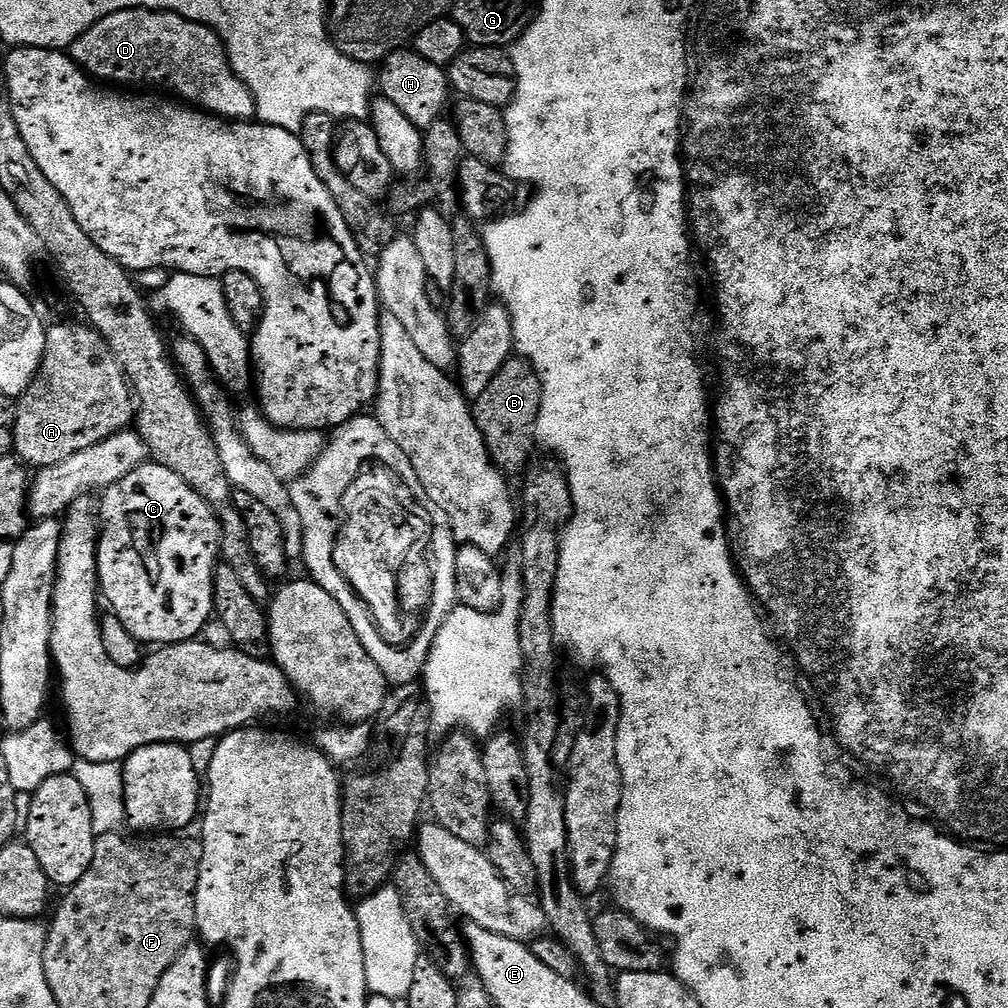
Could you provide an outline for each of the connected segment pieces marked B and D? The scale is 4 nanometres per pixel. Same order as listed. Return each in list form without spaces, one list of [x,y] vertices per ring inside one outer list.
[[[513,358],[498,370],[498,378],[494,378],[472,404],[472,417],[482,430],[488,453],[496,467],[509,478],[515,478],[533,463],[532,451],[538,448],[536,427],[543,397],[544,384],[538,378],[535,366],[526,359]]]
[[[127,8],[126,10],[118,10],[114,14],[110,14],[106,18],[102,18],[98,22],[94,22],[94,26],[90,26],[90,30],[86,30],[78,39],[70,45],[70,55],[77,66],[84,69],[87,75],[91,76],[97,82],[103,82],[108,86],[124,86],[120,84],[129,84],[132,90],[148,90],[144,88],[165,88],[168,92],[173,92],[173,97],[179,98],[181,101],[187,102],[189,105],[195,106],[211,115],[223,116],[225,120],[234,120],[237,122],[248,122],[257,115],[256,100],[250,94],[250,90],[242,82],[242,78],[238,78],[238,74],[234,74],[232,63],[228,57],[228,52],[224,48],[222,38],[210,26],[194,22],[190,18],[182,18],[173,12],[160,12],[156,8]]]

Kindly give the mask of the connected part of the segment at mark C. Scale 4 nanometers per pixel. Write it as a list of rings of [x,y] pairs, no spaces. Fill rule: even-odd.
[[[149,462],[143,464],[126,476],[122,482],[108,488],[104,493],[104,504],[99,505],[98,512],[102,517],[103,528],[98,536],[96,545],[96,574],[98,577],[98,588],[108,599],[110,612],[121,620],[123,626],[138,640],[141,645],[156,644],[152,646],[167,646],[169,644],[181,644],[187,640],[197,639],[201,635],[200,631],[208,624],[208,619],[213,619],[215,606],[215,576],[216,567],[221,563],[220,554],[220,523],[214,514],[214,510],[208,505],[207,501],[195,492],[186,481],[174,474],[174,470],[170,470],[166,466]]]

